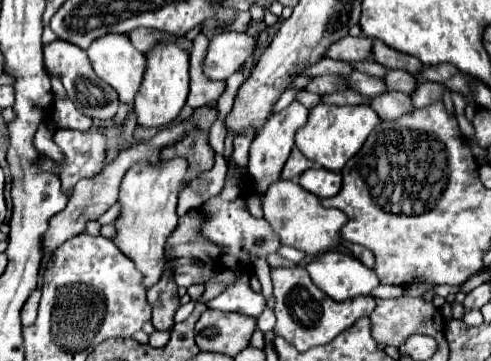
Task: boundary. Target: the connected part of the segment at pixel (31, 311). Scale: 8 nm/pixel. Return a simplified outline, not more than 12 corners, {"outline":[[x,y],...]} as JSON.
{"outline":[[33,291],[21,311],[23,325],[31,325],[37,317],[41,291]]}

